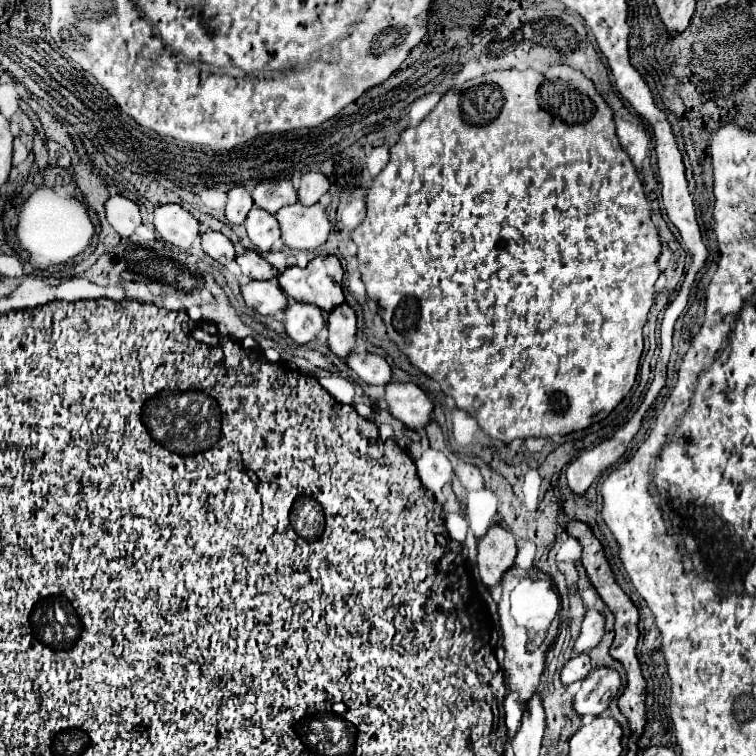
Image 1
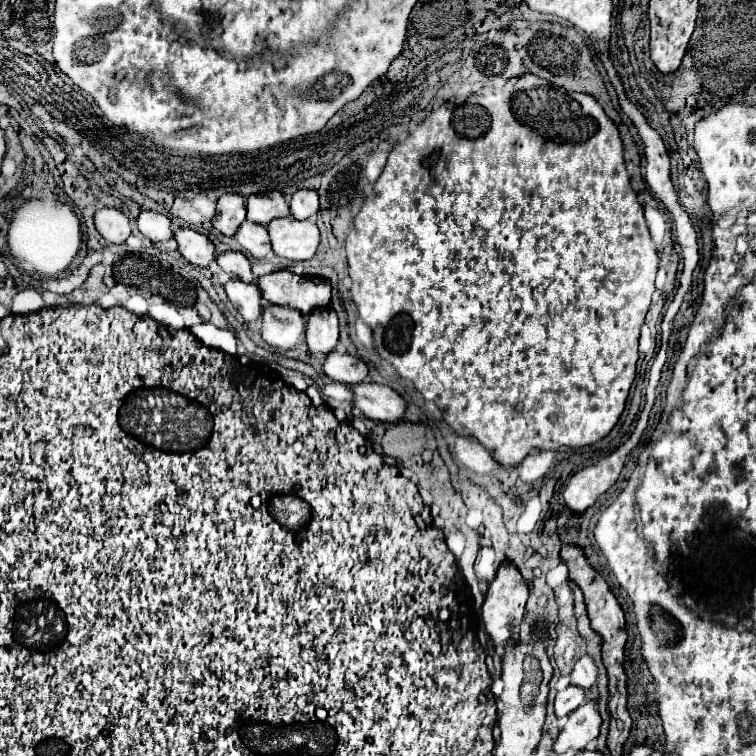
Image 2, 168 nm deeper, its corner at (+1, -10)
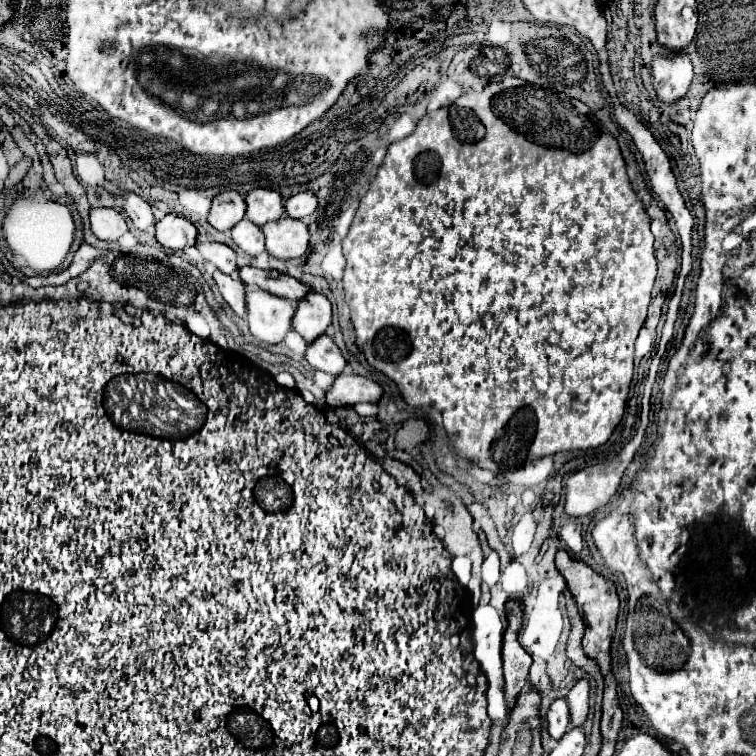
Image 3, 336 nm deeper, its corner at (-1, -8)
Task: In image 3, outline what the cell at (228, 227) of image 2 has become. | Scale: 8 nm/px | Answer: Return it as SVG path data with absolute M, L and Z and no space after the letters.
M224 191L212 199L212 209L208 215L208 223L218 231L230 231L238 221L244 219L246 203L240 193Z

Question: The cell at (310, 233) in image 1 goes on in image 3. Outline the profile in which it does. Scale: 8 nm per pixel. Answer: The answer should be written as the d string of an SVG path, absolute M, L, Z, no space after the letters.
M282 215L280 219L262 225L262 233L266 237L266 251L274 259L298 259L308 249L310 235L306 223L288 215Z

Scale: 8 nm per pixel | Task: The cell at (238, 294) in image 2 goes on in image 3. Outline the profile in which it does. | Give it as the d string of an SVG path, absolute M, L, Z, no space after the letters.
M214 271L212 273L214 283L218 285L220 295L224 297L224 301L230 305L230 309L238 315L244 317L246 315L246 303L244 303L244 283L238 277L226 275L222 271Z

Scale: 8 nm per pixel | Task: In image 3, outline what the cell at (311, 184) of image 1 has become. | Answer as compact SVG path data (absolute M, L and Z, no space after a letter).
M310 191L292 195L284 205L284 213L290 215L292 219L304 219L310 213L314 213L314 209L316 209L316 197Z

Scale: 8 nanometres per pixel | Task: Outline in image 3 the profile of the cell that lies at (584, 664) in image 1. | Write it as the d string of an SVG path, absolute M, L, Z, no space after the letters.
M556 699L548 713L546 713L546 721L548 721L548 735L552 739L560 739L566 731L568 731L568 703L566 699Z

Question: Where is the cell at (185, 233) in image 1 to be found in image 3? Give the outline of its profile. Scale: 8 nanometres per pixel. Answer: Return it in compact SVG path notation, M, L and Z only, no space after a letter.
M124 193L122 195L122 207L124 207L126 215L132 219L136 229L146 231L146 229L150 229L154 225L154 215L152 215L150 205L144 199L140 199L138 195Z

